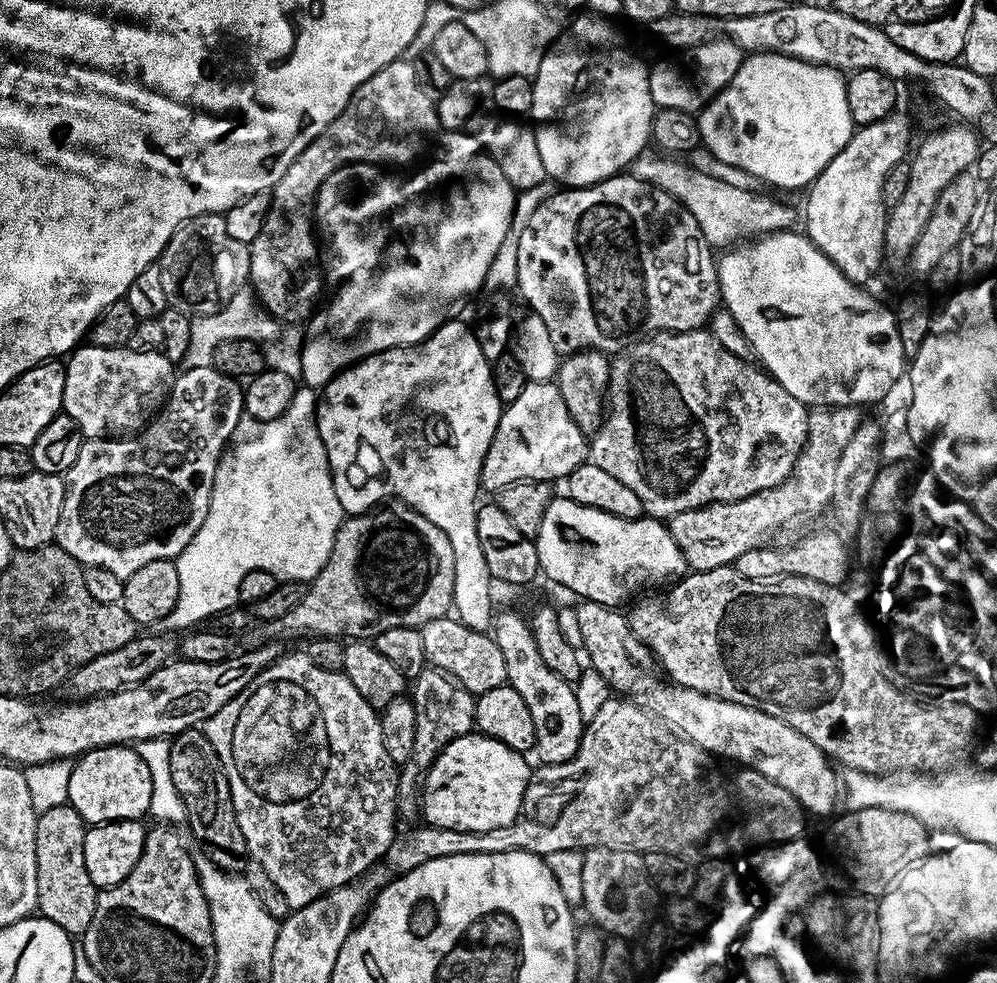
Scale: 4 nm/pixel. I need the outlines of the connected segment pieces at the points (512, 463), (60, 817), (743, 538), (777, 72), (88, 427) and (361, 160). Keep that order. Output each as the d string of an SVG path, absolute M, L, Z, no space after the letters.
M530 382L500 413L500 421L496 433L492 435L490 450L486 450L486 458L480 471L480 487L488 494L495 492L507 484L516 484L519 480L563 481L570 473L585 463L588 456L586 434L574 426L574 418L570 418L570 410L566 410L566 402L562 402L560 389L552 382Z
M71 804L50 806L36 818L36 853L38 854L38 902L39 915L54 926L62 926L68 935L79 937L90 926L96 909L98 890L86 874L84 839L88 833L83 818Z
M816 406L808 413L808 440L804 444L802 454L798 454L798 462L794 462L794 470L778 486L770 486L770 490L762 490L758 494L750 494L750 498L742 498L734 502L707 504L694 510L686 510L682 514L674 514L666 524L668 533L678 544L678 550L684 555L684 563L693 572L705 572L725 566L735 565L738 554L746 554L746 550L759 548L771 532L779 530L783 524L791 520L800 520L803 516L812 516L829 507L834 494L834 470L838 466L838 454L842 454L846 442L854 438L854 430L862 422L861 409L856 406L834 408Z
M754 52L745 55L743 62L738 66L738 74L734 74L734 78L730 78L728 85L712 101L700 109L698 113L700 143L710 150L710 154L714 154L714 158L718 158L722 162L730 162L730 166L738 166L738 170L746 170L746 174L754 174L754 178L758 178L761 185L773 184L776 188L807 189L812 181L818 178L818 174L822 174L825 166L844 149L846 142L850 142L852 137L854 125L850 118L850 106L846 106L847 85L845 73L839 68L811 64L805 60L777 52Z
M85 343L66 360L63 415L74 418L89 440L131 437L163 408L177 375L163 351L138 353L127 346L103 348Z
M401 58L382 66L378 74L374 74L346 102L342 114L290 162L286 174L278 178L278 182L270 189L272 201L266 214L266 222L258 233L258 238L250 245L250 270L248 279L251 291L259 305L268 315L288 326L296 326L307 321L312 313L317 311L316 299L322 288L322 272L318 267L318 236L314 231L314 213L316 211L316 195L326 178L334 174L334 170L344 168L348 164L370 164L373 166L388 166L384 164L404 164L411 152L420 148L420 143L427 136L437 135L440 123L434 101L426 98L422 86L418 86L418 77L414 74L412 60Z

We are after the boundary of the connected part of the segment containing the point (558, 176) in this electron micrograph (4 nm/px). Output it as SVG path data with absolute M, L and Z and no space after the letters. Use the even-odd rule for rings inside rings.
M580 14L575 17L576 20L572 24L572 40L568 40L564 44L564 48L559 46L553 47L542 58L542 62L538 66L536 75L532 82L534 90L534 102L530 113L531 119L536 119L537 124L534 124L534 133L537 140L538 153L541 154L542 164L545 167L545 174L553 181L561 180L561 185L571 186L574 188L586 188L589 184L601 184L603 180L608 180L610 177L623 173L625 169L631 165L632 161L637 156L645 151L644 147L649 147L650 137L652 134L652 118L654 115L654 105L652 103L652 95L650 94L650 82L648 81L649 65L644 65L639 60L639 55L631 56L628 52L623 52L620 48L615 48L611 44L612 28L604 20L595 20L592 16L584 16Z

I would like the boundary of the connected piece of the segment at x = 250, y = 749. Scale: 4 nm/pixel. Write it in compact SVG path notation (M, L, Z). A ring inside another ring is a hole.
M303 651L291 652L275 660L266 670L262 670L262 674L258 674L258 678L254 678L254 682L250 682L250 686L242 690L242 694L226 702L226 706L222 706L218 714L204 721L202 731L206 738L210 738L210 746L214 746L224 767L230 786L230 798L234 802L234 814L238 818L238 826L242 826L242 838L246 838L249 857L260 864L262 870L270 874L270 878L274 878L278 890L286 894L289 909L293 910L314 902L327 892L348 885L387 857L390 842L398 835L398 827L396 828L398 768L386 754L377 709L368 705L366 698L362 698L362 694L354 690L354 682L350 682L350 678L346 678L343 672L331 672L322 670L322 666L314 666L314 662L310 662L310 658Z

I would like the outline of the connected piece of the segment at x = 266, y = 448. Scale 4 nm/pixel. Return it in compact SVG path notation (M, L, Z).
M300 386L297 387L294 398L290 402L286 414L282 414L282 418L274 418L270 422L262 422L247 414L241 416L238 426L232 435L231 443L224 449L224 457L218 462L218 470L214 474L214 486L210 494L210 510L206 510L206 522L202 522L202 526L198 526L198 534L194 534L190 546L186 546L186 550L182 550L182 554L175 559L180 589L178 590L178 602L174 606L174 610L170 610L170 614L166 614L166 618L162 622L162 628L165 633L172 634L175 628L191 629L193 626L199 625L196 624L199 620L208 620L211 616L212 619L219 617L220 613L237 607L240 598L238 586L241 584L243 576L250 574L250 570L266 570L267 573L274 574L277 581L281 583L305 583L311 582L320 573L322 566L326 566L326 562L330 558L330 550L334 546L334 538L338 534L340 525L344 523L346 514L338 502L338 494L334 494L332 473L328 471L326 446L322 446L322 438L318 434L318 426L316 425L317 399L317 393L313 389L307 386Z

